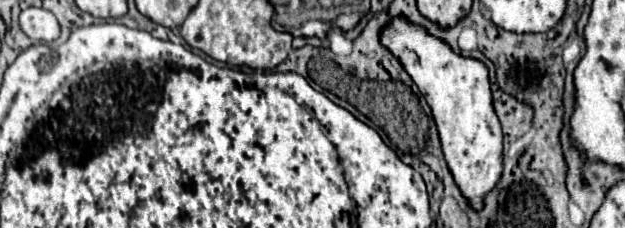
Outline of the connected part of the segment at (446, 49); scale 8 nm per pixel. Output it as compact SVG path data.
M402 16L390 20L382 30L382 44L402 62L404 70L426 98L454 182L470 208L480 212L484 208L484 196L494 190L502 176L502 130L492 108L486 66L480 60L454 54L446 42L406 22Z

